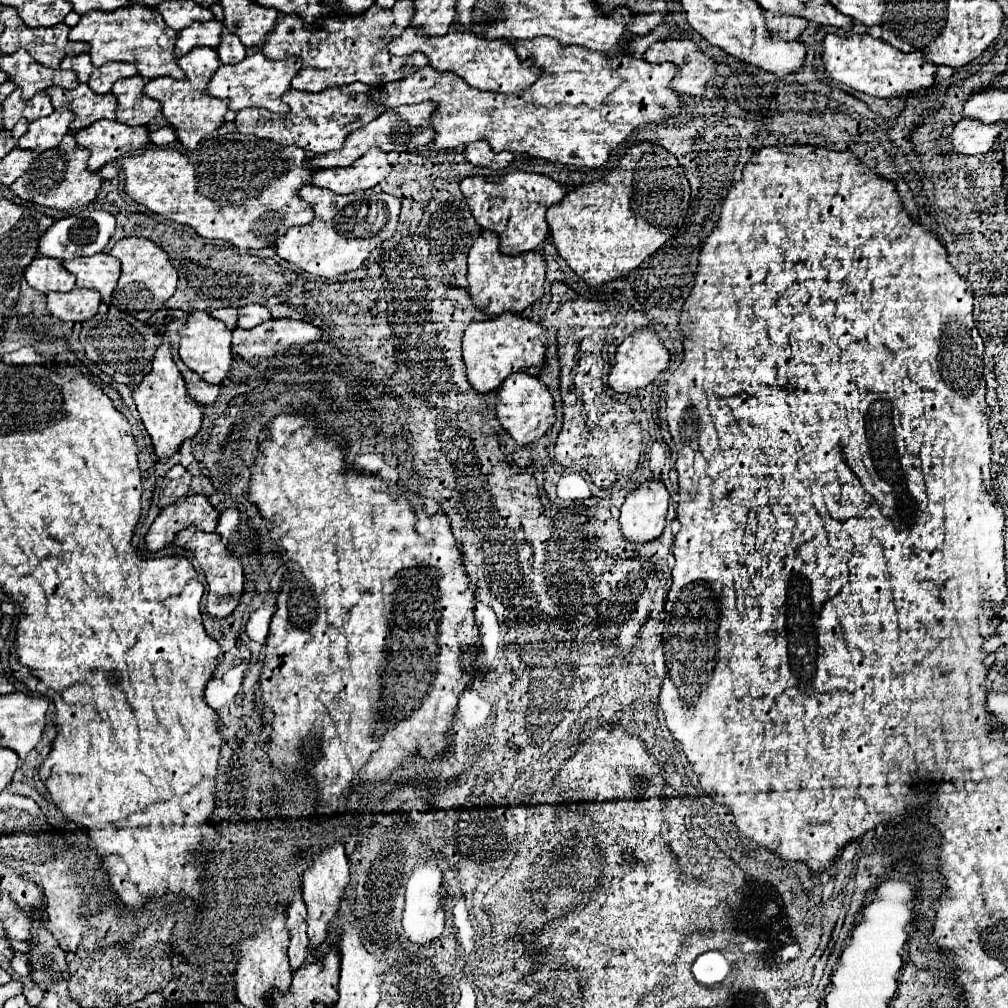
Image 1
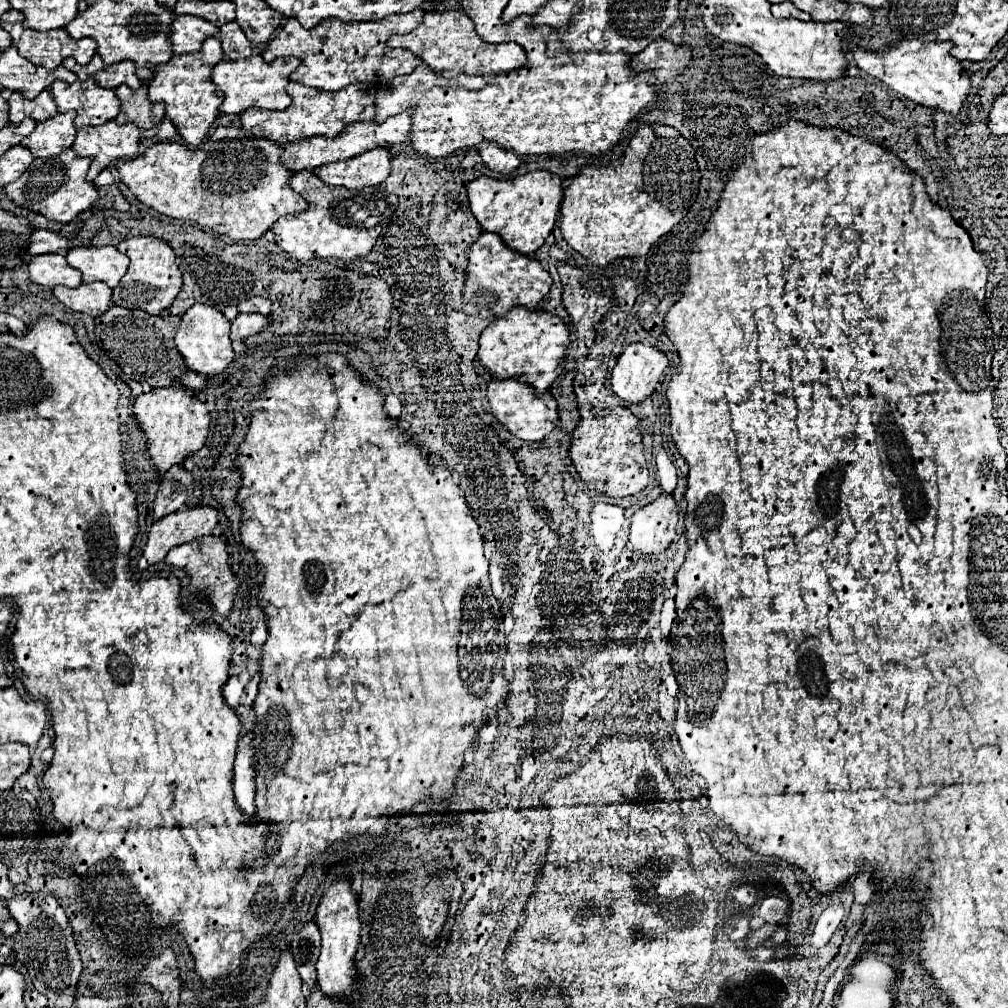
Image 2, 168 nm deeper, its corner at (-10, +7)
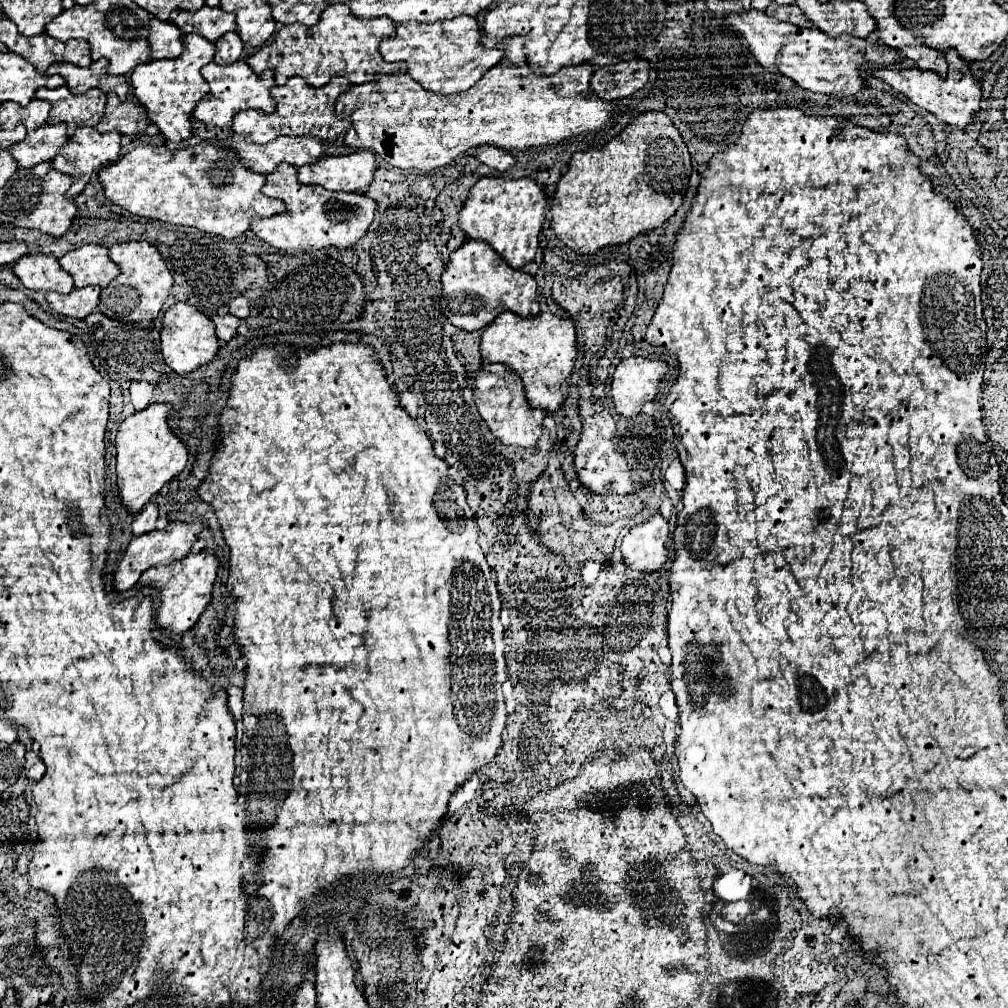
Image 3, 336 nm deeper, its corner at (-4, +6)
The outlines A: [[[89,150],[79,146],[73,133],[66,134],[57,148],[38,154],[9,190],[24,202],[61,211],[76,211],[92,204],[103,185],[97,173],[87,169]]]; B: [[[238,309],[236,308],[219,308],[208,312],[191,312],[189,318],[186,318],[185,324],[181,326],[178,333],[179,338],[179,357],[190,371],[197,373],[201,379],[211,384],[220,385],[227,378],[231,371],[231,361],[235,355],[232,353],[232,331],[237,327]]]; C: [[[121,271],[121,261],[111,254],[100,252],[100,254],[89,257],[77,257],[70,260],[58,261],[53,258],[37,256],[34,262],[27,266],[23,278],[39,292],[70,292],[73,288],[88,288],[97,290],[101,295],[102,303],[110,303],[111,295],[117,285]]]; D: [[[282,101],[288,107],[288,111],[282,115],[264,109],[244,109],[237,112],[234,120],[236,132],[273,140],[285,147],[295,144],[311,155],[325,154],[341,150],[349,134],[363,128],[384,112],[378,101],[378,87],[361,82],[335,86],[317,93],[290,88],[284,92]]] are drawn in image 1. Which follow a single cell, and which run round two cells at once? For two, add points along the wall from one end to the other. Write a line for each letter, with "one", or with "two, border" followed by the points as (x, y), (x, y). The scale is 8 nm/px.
A: one
B: two, border (209, 315), (218, 319), (231, 331)
C: two, border (62, 261), (62, 265), (73, 275), (76, 286)
D: one

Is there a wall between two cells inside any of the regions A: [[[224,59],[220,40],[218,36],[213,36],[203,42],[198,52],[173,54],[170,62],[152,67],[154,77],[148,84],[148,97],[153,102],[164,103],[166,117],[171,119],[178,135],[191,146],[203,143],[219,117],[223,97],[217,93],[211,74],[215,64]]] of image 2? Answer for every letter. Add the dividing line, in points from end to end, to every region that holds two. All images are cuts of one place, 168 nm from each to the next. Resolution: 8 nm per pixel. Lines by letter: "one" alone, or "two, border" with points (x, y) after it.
A: one

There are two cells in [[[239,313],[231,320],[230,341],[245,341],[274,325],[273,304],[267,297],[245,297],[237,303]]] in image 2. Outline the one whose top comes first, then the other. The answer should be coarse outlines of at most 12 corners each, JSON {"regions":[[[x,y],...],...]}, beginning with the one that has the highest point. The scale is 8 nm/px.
{"regions":[[[245,297],[237,303],[240,313],[273,315],[267,297]],[[238,313],[230,341],[245,341],[274,325],[273,315]]]}

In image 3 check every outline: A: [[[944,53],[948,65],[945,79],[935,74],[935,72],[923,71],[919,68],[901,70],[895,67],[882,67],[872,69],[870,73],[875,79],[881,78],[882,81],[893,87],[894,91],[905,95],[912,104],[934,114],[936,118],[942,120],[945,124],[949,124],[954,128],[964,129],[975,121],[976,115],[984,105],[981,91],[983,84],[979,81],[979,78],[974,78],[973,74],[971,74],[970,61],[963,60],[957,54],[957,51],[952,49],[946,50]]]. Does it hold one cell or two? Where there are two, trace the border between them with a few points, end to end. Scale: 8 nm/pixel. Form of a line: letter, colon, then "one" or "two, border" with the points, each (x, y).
A: one

